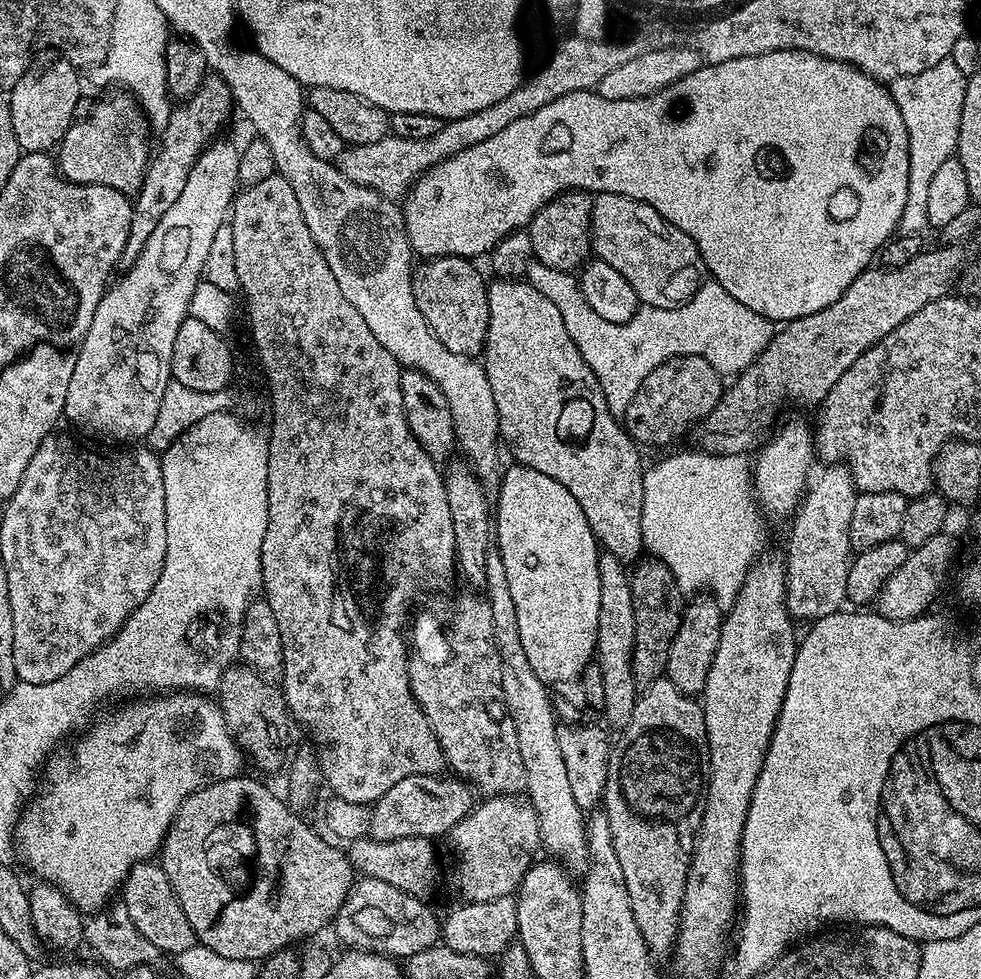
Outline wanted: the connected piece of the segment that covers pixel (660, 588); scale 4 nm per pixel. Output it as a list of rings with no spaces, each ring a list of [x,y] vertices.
[[[644,558],[636,566],[630,572],[634,598],[632,669],[637,685],[647,686],[661,679],[668,671],[670,642],[674,642],[674,634],[678,634],[678,626],[684,619],[686,596],[678,586],[674,574],[670,574],[670,568],[660,560]]]

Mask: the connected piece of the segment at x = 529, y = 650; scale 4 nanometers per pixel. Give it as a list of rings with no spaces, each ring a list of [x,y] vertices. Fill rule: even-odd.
[[[513,463],[511,467],[503,469],[500,486],[495,493],[496,500],[494,496],[494,546],[500,552],[502,566],[506,566],[506,582],[510,582],[510,594],[514,598],[514,614],[518,614],[518,635],[522,638],[526,658],[534,669],[534,674],[538,674],[538,678],[542,678],[545,684],[554,686],[558,682],[577,680],[584,669],[593,663],[598,634],[598,558],[601,549],[598,547],[590,522],[586,522],[586,514],[582,514],[582,506],[574,502],[574,494],[570,494],[570,490],[566,490],[562,482],[554,482],[554,478],[538,474],[538,470],[527,468],[524,464]]]

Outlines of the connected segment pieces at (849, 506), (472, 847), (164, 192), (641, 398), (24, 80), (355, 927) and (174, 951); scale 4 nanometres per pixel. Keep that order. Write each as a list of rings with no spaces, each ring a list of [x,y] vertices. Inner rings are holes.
[[[824,466],[820,477],[811,481],[805,491],[798,511],[791,517],[792,533],[788,536],[788,556],[786,555],[786,571],[788,585],[786,598],[788,613],[797,621],[808,620],[815,622],[826,618],[830,614],[841,611],[845,607],[848,595],[846,594],[846,574],[848,565],[854,555],[850,538],[850,514],[854,514],[854,502],[857,498],[856,484],[847,466]]]
[[[515,796],[481,799],[468,816],[452,828],[451,840],[456,851],[456,888],[460,891],[459,899],[467,903],[490,902],[513,895],[537,859],[536,851],[542,848],[536,811],[527,799]]]
[[[215,74],[205,76],[192,96],[173,107],[169,125],[166,126],[165,132],[158,136],[160,149],[157,152],[155,149],[154,159],[144,173],[142,186],[132,200],[130,234],[126,238],[122,257],[125,265],[130,266],[136,261],[138,254],[142,254],[142,246],[146,246],[146,238],[154,234],[154,226],[162,222],[162,214],[166,214],[166,210],[170,210],[170,206],[178,202],[178,197],[186,187],[186,178],[190,178],[190,170],[194,162],[198,162],[205,148],[219,137],[216,135],[223,130],[224,123],[227,122],[231,112],[234,112],[232,91],[229,90],[224,79]]]
[[[676,356],[654,369],[638,386],[638,394],[634,394],[634,402],[624,412],[622,423],[637,445],[668,444],[706,418],[718,406],[721,391],[722,377],[706,358]]]
[[[59,55],[41,56],[44,57],[41,60],[39,57],[29,66],[22,74],[22,78],[18,78],[16,85],[10,89],[8,109],[10,122],[14,126],[14,138],[18,138],[18,146],[24,152],[51,153],[76,120],[74,106],[78,106],[82,98],[82,76],[69,60]]]
[[[369,876],[353,883],[334,921],[337,938],[348,944],[344,946],[393,958],[407,958],[437,947],[442,936],[441,927],[441,917],[436,917],[421,897],[406,894],[398,890],[398,886],[390,886],[390,882],[378,882],[378,878]]]
[[[155,861],[136,863],[120,888],[120,900],[126,906],[134,928],[162,954],[177,956],[192,949],[198,942],[190,921],[182,913],[181,903],[174,894],[163,867]]]

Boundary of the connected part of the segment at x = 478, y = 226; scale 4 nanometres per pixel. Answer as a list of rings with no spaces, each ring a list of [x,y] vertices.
[[[791,48],[754,54],[750,58],[734,58],[717,64],[705,63],[698,70],[686,74],[686,78],[678,78],[678,82],[649,96],[611,100],[602,98],[596,90],[566,94],[550,102],[550,106],[542,106],[542,110],[534,110],[534,114],[526,114],[518,118],[518,122],[510,122],[506,130],[498,130],[498,134],[486,138],[486,142],[478,142],[478,146],[470,146],[438,162],[429,172],[418,177],[416,183],[408,189],[402,200],[402,211],[404,229],[417,257],[477,258],[483,252],[484,255],[491,253],[492,247],[502,238],[506,238],[506,234],[527,229],[532,216],[538,214],[542,206],[551,204],[553,198],[563,192],[575,190],[593,194],[622,194],[626,198],[634,198],[638,202],[654,206],[654,210],[658,210],[658,214],[662,214],[666,222],[690,234],[690,238],[694,238],[694,246],[698,246],[698,254],[702,254],[707,275],[717,280],[722,290],[726,290],[726,294],[738,298],[742,306],[750,306],[754,314],[762,314],[767,320],[787,322],[806,314],[814,314],[838,302],[850,282],[854,282],[854,278],[858,278],[858,274],[862,274],[877,259],[880,249],[897,235],[902,209],[906,207],[909,182],[908,131],[891,91],[881,81],[866,75],[853,64],[843,64],[813,52]]]

